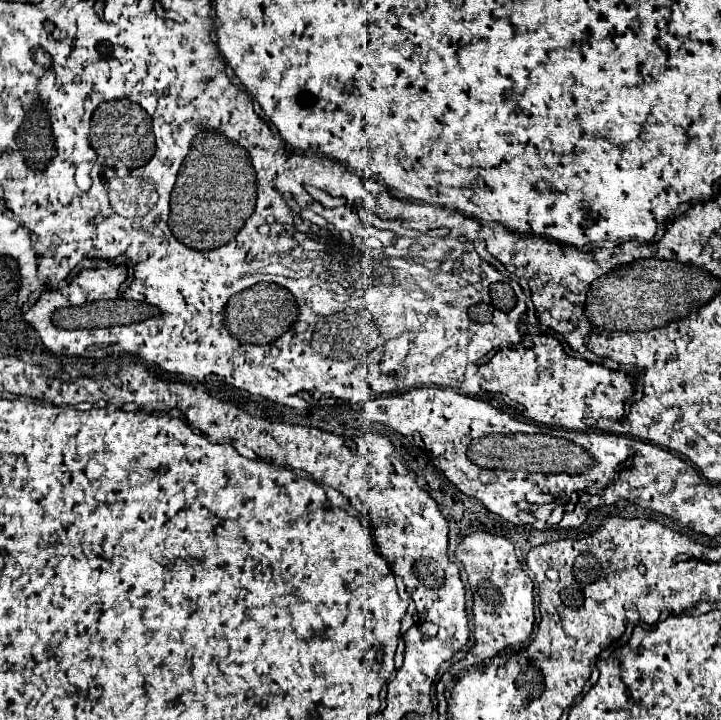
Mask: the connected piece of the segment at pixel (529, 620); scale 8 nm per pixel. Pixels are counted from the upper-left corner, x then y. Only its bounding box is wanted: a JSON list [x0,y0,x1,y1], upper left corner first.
[455,533,533,661]

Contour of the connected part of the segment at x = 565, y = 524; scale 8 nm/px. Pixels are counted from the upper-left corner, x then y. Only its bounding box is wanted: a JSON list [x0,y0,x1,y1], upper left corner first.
[559,512,588,529]

